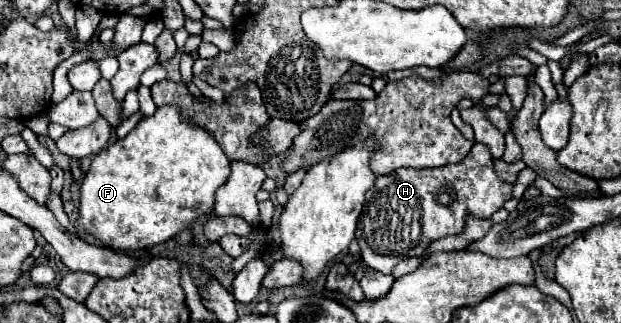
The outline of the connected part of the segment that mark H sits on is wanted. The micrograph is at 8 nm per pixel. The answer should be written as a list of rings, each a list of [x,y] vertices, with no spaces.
[[[476,143],[468,153],[468,157],[464,157],[464,161],[456,165],[446,165],[436,169],[402,167],[390,175],[378,177],[376,185],[366,193],[366,203],[356,229],[356,241],[360,245],[362,259],[368,263],[368,267],[380,273],[392,273],[394,265],[400,259],[420,255],[424,247],[428,247],[434,239],[446,235],[458,235],[460,231],[464,231],[466,215],[488,219],[492,213],[502,209],[504,203],[512,199],[512,187],[514,187],[512,183],[506,183],[496,175],[490,149],[482,143]]]

